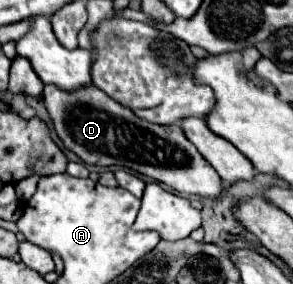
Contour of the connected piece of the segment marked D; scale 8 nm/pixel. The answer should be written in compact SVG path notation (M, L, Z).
M45 86L43 102L59 140L67 150L77 154L83 164L129 168L183 194L207 198L221 194L223 186L217 172L213 172L209 162L185 140L177 124L159 126L145 122L97 86L85 86L85 90L77 90L77 94L65 94L65 90L57 90L57 86Z

